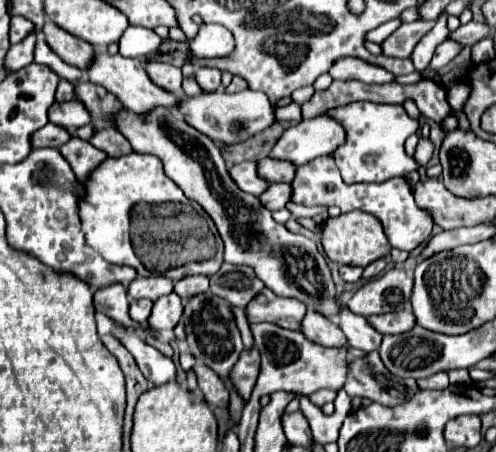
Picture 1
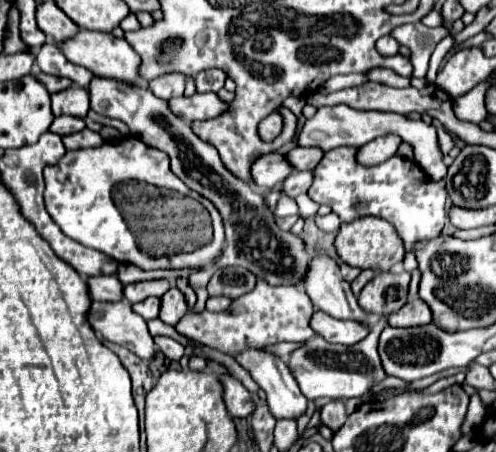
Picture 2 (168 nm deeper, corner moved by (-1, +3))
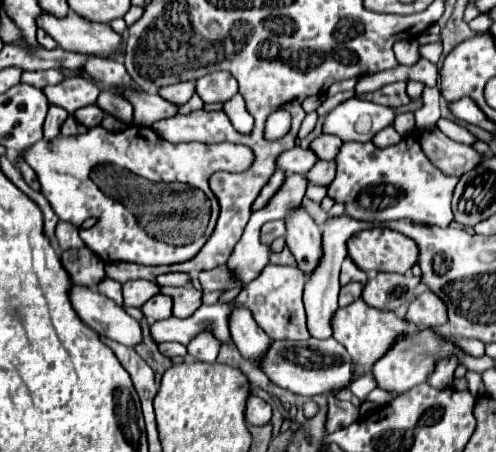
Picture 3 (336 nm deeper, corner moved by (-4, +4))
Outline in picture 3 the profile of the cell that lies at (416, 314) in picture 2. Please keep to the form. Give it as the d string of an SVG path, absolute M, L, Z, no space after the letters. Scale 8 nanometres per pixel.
M428 289L410 303L406 321L418 327L444 327L448 323L446 303Z

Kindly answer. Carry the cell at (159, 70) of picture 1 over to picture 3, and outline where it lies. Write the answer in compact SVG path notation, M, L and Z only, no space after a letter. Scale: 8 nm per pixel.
M178 83L178 85L168 85L160 89L160 95L174 103L174 105L184 105L190 101L190 97L194 95L194 83Z

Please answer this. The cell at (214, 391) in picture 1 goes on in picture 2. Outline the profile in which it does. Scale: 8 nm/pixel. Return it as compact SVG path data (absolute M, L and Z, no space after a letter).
M219 374L219 382L223 386L223 402L225 402L227 412L237 418L251 416L251 412L255 410L255 404L247 388L229 374Z

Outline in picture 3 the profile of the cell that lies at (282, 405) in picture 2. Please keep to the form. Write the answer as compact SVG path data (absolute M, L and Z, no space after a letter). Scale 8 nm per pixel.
M234 307L230 311L230 337L240 349L240 353L254 365L258 365L258 357L266 353L266 345L270 337L256 325L252 313L246 307Z

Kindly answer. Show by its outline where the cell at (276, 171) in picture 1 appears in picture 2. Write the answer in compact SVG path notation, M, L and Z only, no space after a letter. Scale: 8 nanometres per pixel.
M293 148L285 154L287 162L295 168L295 170L313 170L315 164L319 164L319 158L323 156L321 150L315 150L315 148Z

